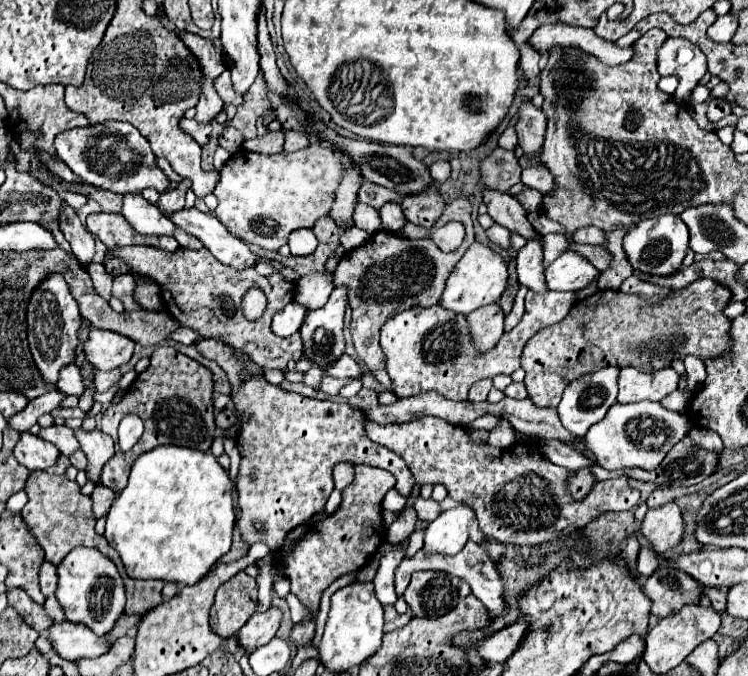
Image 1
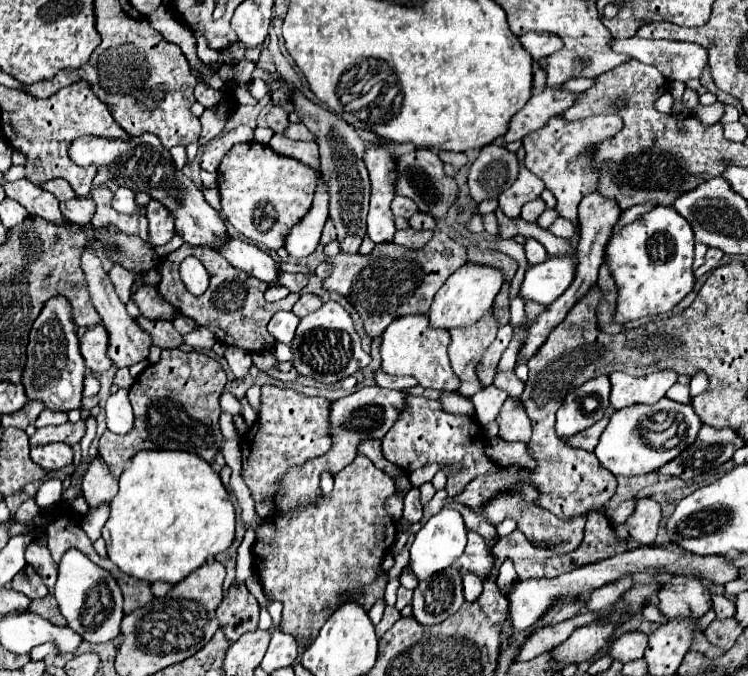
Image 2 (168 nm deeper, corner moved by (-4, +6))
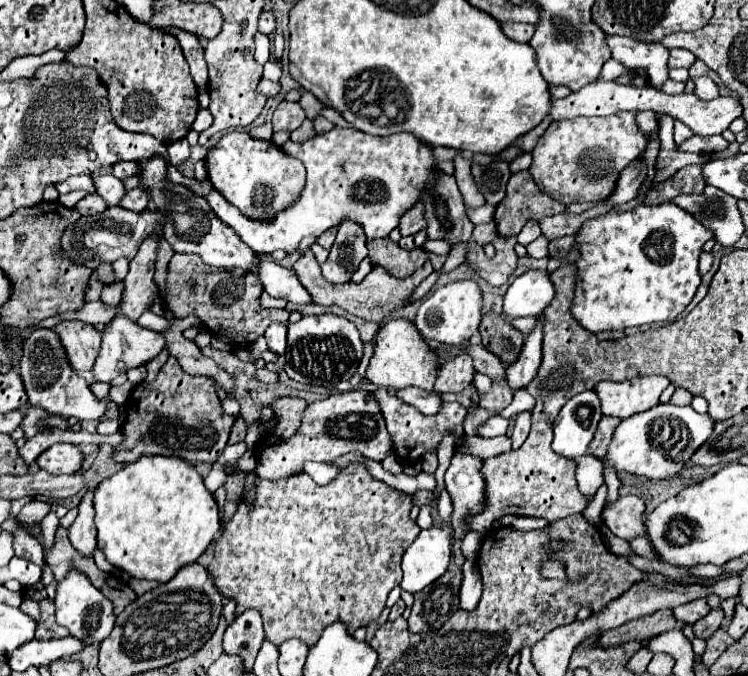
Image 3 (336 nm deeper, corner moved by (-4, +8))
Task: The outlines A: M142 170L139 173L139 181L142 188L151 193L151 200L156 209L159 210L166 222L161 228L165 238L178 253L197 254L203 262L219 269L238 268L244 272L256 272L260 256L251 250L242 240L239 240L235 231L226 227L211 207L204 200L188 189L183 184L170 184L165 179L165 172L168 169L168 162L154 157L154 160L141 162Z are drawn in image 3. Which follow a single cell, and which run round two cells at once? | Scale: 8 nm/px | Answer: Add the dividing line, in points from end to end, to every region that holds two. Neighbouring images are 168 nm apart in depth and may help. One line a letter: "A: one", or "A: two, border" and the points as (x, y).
A: one

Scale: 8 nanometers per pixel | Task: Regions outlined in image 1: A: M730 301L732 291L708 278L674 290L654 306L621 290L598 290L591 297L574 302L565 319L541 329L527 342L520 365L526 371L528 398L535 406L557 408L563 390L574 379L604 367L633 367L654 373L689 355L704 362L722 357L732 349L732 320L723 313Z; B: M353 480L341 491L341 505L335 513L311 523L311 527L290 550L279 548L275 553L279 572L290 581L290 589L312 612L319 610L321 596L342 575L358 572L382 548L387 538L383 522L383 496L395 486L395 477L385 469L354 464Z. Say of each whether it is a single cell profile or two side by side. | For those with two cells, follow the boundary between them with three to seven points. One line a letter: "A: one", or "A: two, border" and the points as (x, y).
A: one
B: one

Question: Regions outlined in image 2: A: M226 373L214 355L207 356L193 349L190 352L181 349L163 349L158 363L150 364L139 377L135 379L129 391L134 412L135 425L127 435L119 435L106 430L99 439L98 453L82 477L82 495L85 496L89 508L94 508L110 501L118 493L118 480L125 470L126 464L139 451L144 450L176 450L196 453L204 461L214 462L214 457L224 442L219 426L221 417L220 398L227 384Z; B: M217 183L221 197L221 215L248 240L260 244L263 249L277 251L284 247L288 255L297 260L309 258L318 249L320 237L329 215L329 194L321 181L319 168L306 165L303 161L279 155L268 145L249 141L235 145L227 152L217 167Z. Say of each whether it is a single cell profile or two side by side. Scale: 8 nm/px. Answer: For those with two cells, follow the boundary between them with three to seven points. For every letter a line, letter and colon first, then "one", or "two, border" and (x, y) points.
A: two, border (99, 451), (108, 471), (117, 480)
B: two, border (321, 181), (314, 192), (310, 209), (288, 232), (284, 239), (284, 246)

